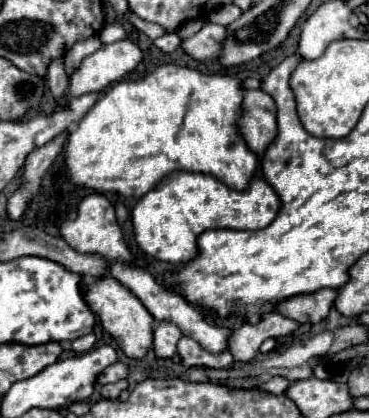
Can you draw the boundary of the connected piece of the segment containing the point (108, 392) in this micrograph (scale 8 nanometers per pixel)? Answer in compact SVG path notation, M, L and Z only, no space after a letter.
M118 380L118 382L114 382L114 384L106 384L106 386L102 386L100 394L102 394L102 398L116 400L116 398L120 396L120 392L126 390L126 388L128 388L128 382L126 382L126 380Z

